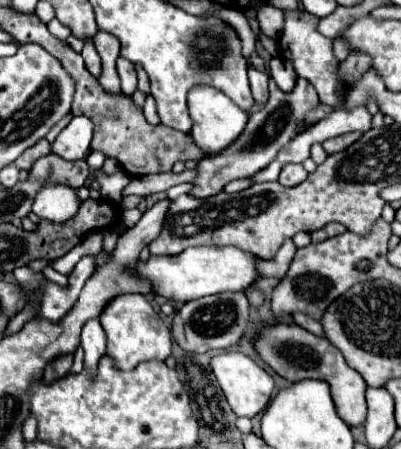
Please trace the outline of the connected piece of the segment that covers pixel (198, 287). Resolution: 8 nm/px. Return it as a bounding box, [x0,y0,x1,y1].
[138,245,260,303]

